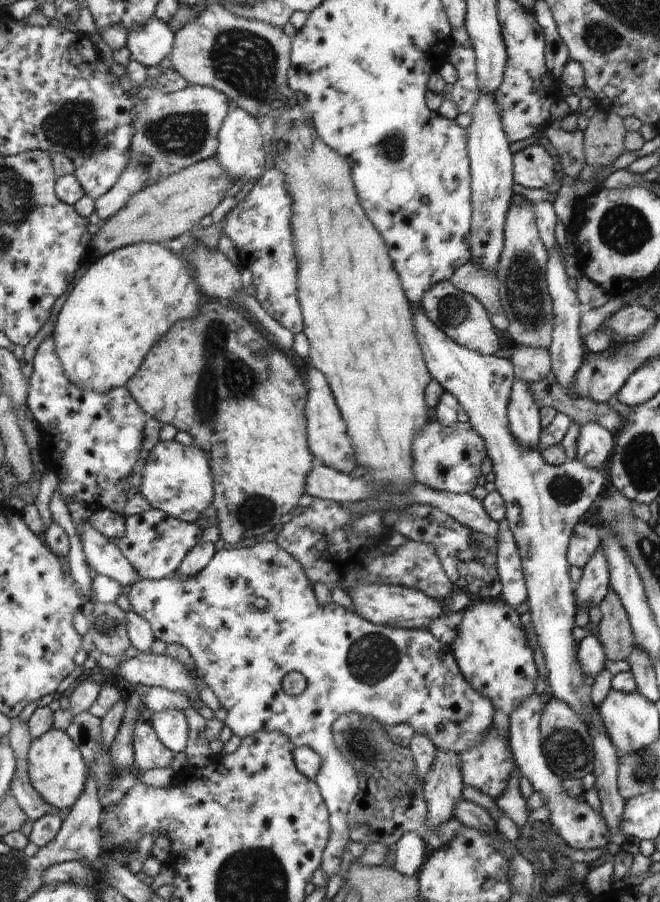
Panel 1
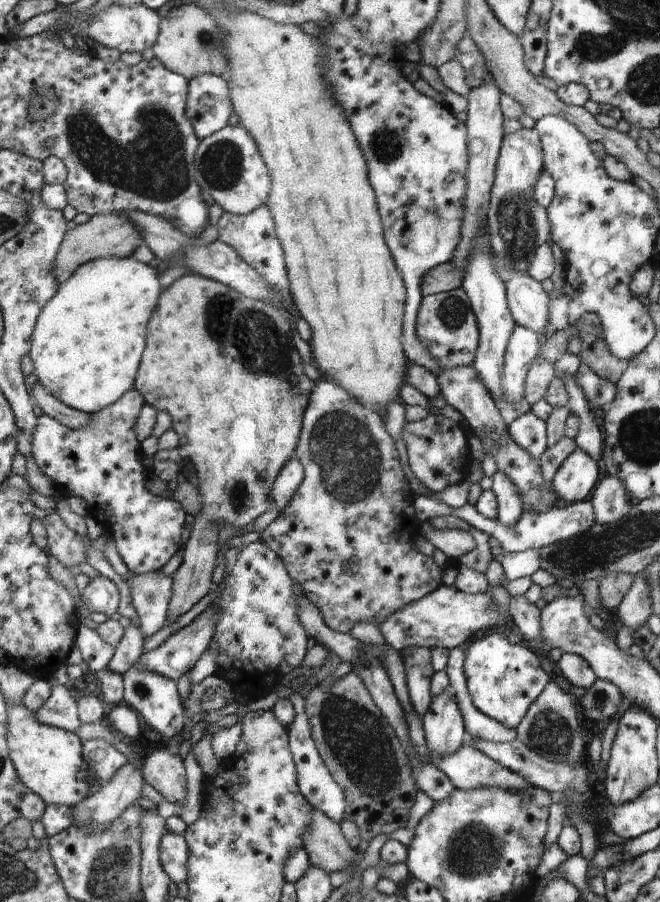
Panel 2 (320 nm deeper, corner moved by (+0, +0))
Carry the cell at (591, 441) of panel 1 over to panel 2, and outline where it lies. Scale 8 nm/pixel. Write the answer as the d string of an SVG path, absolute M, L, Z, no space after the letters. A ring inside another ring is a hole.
M579 447L564 460L551 484L560 500L576 503L587 500L598 486L599 467L584 449Z

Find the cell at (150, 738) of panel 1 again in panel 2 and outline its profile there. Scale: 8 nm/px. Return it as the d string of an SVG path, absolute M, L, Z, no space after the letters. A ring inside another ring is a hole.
M154 750L142 762L147 783L152 785L169 803L180 804L186 798L186 776L182 758L166 750Z

